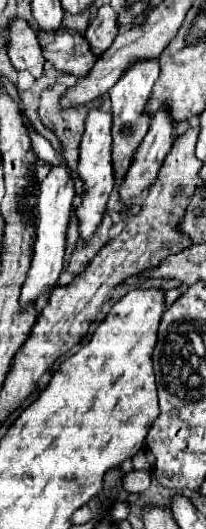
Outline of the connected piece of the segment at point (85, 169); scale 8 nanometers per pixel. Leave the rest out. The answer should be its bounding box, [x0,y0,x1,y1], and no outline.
[77,109,113,239]

